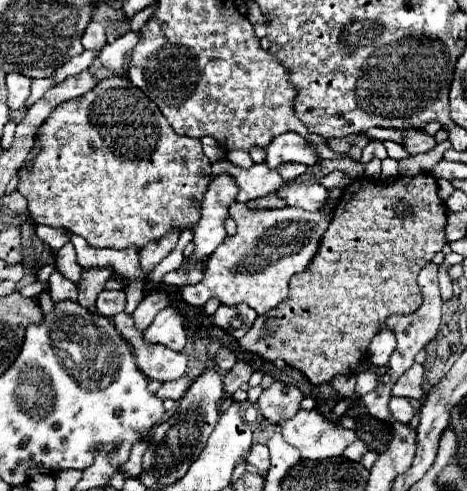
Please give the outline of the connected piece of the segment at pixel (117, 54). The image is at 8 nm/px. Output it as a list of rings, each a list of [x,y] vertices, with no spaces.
[[[127,32],[127,34],[115,38],[113,44],[107,44],[107,46],[99,52],[99,62],[101,62],[105,68],[115,70],[117,74],[123,74],[125,52],[135,46],[137,38],[139,38],[139,34],[135,34],[135,32]]]

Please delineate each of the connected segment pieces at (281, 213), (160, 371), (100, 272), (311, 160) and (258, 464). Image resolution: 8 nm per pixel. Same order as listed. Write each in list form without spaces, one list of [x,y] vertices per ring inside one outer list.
[[[233,202],[229,208],[229,214],[233,216],[233,220],[237,222],[237,234],[231,238],[227,236],[223,240],[223,244],[215,250],[215,256],[211,256],[211,260],[207,260],[207,276],[203,276],[203,280],[197,286],[187,286],[181,288],[181,294],[185,298],[187,304],[191,306],[205,306],[207,300],[217,298],[221,304],[225,306],[237,306],[237,304],[247,304],[251,306],[259,316],[267,314],[271,308],[275,308],[277,304],[281,304],[283,300],[289,298],[289,278],[297,272],[303,272],[313,256],[319,250],[321,238],[331,222],[329,216],[325,216],[323,212],[307,212],[303,208],[279,208],[279,210],[271,210],[271,212],[255,212],[249,210],[245,204],[241,202]]]
[[[121,312],[121,314],[113,316],[111,322],[121,332],[121,336],[131,344],[139,370],[145,376],[149,376],[151,380],[169,382],[169,380],[181,378],[187,372],[189,356],[183,352],[175,352],[167,346],[149,344],[143,338],[143,332],[135,328],[135,322],[129,314]]]
[[[83,268],[81,280],[77,282],[77,286],[79,286],[79,300],[77,302],[83,308],[97,312],[95,298],[99,296],[99,292],[105,290],[105,282],[111,280],[111,278],[113,278],[111,268]]]
[[[287,132],[283,136],[277,136],[271,140],[271,144],[265,148],[265,164],[269,168],[277,168],[285,162],[295,162],[295,164],[305,164],[313,166],[317,160],[315,148],[311,148],[299,134]]]
[[[253,444],[245,456],[247,464],[253,464],[259,470],[269,470],[269,452],[265,444]]]

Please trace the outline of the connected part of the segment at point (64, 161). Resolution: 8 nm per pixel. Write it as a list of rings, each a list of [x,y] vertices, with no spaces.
[[[125,76],[105,78],[91,92],[87,92],[85,96],[73,98],[73,100],[67,100],[67,102],[59,104],[51,112],[51,116],[43,122],[39,140],[41,140],[41,154],[37,156],[33,168],[31,170],[21,168],[21,172],[19,172],[19,176],[21,176],[19,192],[25,196],[27,204],[29,204],[31,218],[37,224],[45,224],[45,226],[51,226],[51,228],[65,228],[71,234],[83,236],[93,248],[117,248],[117,250],[123,250],[123,248],[129,248],[129,246],[143,248],[147,242],[159,240],[161,236],[165,236],[171,228],[179,226],[181,230],[185,230],[185,228],[195,226],[195,220],[199,220],[201,200],[203,200],[205,190],[207,190],[207,186],[211,182],[211,162],[203,154],[201,142],[197,138],[189,138],[189,136],[175,134],[173,128],[167,124],[165,116],[159,112],[159,108],[139,88],[135,88],[129,82],[129,78],[125,78]]]

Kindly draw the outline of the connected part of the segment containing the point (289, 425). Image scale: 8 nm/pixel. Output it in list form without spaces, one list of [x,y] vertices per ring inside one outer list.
[[[297,410],[297,414],[279,424],[283,440],[299,450],[301,458],[319,460],[339,456],[357,440],[353,430],[327,422],[317,410]]]

